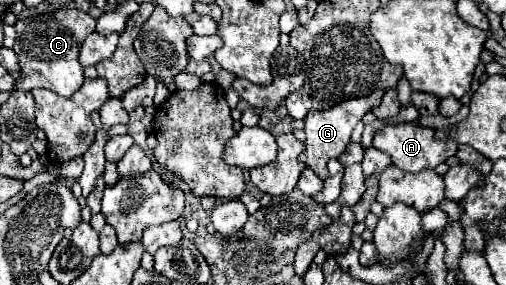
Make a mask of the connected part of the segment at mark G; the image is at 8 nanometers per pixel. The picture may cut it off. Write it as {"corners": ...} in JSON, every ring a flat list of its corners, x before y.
{"corners":[[373,91,371,97,361,97,361,99,349,99,349,101,343,101,327,111,313,111,307,115,305,119,305,133,307,133,307,149,299,155,299,159,311,167,321,179,327,179,329,171,327,171,327,161,329,159,337,159,349,145,351,141,351,131,355,129,355,125,361,121,361,117,371,111,373,107,377,107,381,103,381,97,383,97,385,91]]}

